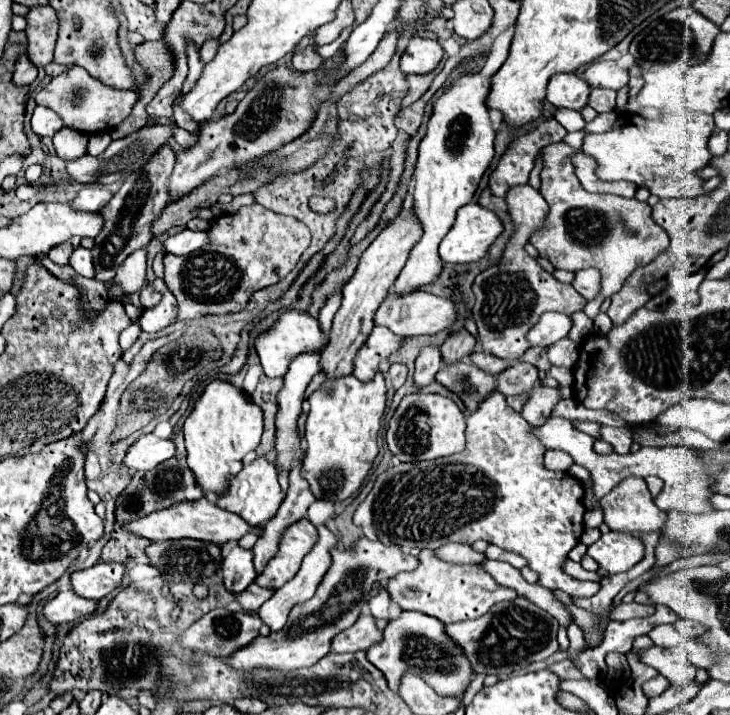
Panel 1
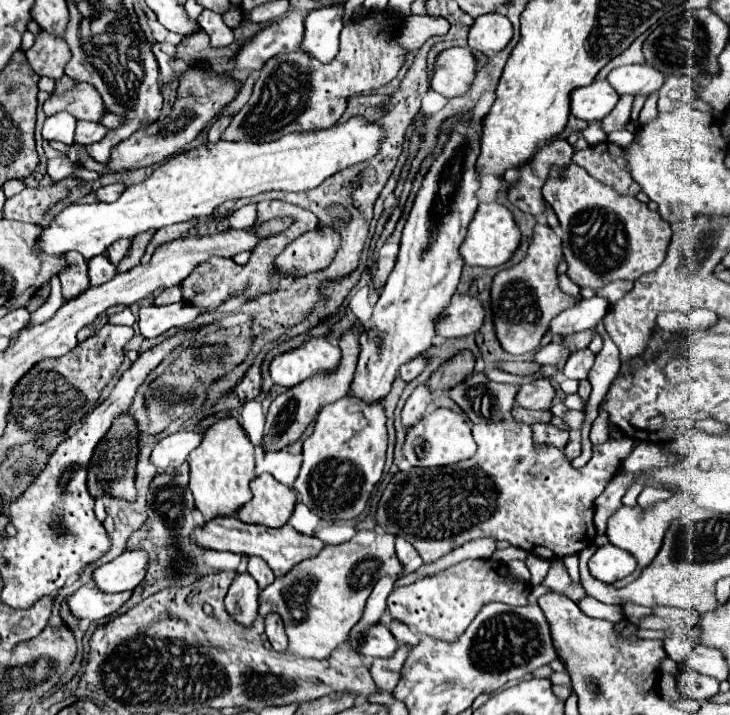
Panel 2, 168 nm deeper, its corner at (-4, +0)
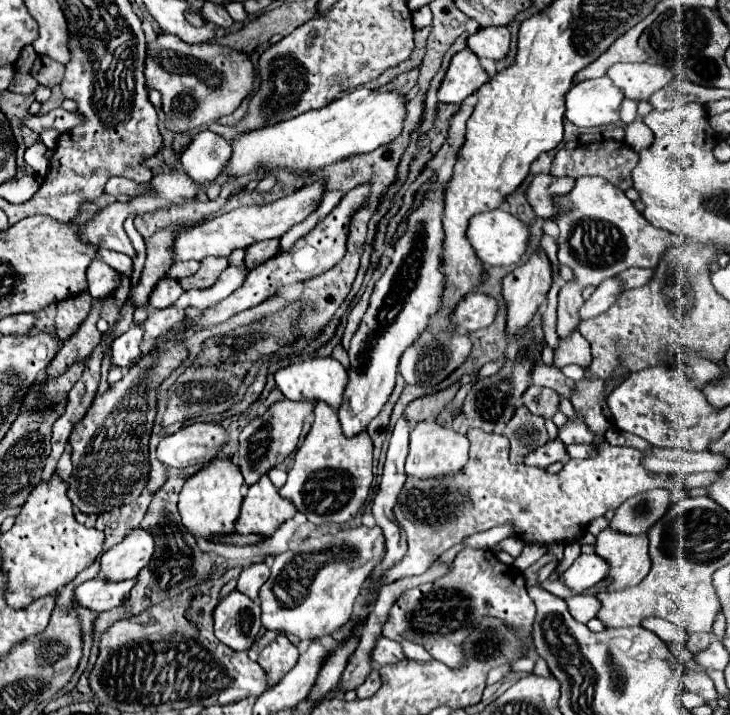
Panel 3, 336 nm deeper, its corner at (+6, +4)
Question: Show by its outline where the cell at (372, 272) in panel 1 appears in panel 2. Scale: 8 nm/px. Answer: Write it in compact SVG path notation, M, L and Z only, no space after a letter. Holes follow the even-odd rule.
M350 330L348 334L344 334L340 338L340 350L342 350L342 362L340 362L340 368L332 374L318 374L290 390L286 390L284 394L280 394L270 410L268 410L268 416L266 416L266 428L264 428L264 440L262 440L262 448L264 452L278 452L278 450L284 450L288 448L290 444L294 444L304 432L306 428L310 426L310 422L316 420L318 412L330 404L330 402L336 402L340 398L344 398L348 394L348 388L350 388L350 382L354 378L354 368L356 368L356 360L358 360L358 338L360 338L362 332L358 330Z

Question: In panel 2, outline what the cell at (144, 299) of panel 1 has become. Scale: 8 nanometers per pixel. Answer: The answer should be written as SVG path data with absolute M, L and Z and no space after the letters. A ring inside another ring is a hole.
M176 286L176 288L162 290L162 292L156 296L156 300L154 300L156 306L166 306L166 304L174 304L174 302L182 302L182 292L180 292L178 286Z

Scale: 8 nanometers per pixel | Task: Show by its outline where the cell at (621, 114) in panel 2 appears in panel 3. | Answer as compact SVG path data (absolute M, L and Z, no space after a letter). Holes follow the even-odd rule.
M624 98L618 114L620 114L620 122L622 122L622 124L630 124L630 122L636 118L636 100Z

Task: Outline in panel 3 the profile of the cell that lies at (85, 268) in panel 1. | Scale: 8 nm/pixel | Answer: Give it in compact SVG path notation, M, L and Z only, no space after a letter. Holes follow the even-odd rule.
M94 258L92 264L88 266L86 280L88 280L88 292L92 294L92 298L102 298L102 296L106 298L116 288L114 270L108 264L104 264L100 258Z

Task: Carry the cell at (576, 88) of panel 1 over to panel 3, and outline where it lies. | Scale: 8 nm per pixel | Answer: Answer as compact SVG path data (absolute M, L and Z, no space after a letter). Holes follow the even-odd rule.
M608 76L574 84L566 100L566 118L576 126L608 126L618 122L618 108L624 94Z

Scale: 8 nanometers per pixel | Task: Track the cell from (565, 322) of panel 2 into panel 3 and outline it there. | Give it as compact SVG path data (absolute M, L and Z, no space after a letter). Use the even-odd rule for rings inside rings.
M616 278L604 280L604 282L592 292L592 296L590 296L588 300L584 300L582 308L578 310L580 318L582 318L582 320L588 320L588 318L594 318L594 316L602 314L606 308L610 308L610 306L616 302L616 298L618 298L620 292L622 292L622 288L618 286L618 280L616 280Z

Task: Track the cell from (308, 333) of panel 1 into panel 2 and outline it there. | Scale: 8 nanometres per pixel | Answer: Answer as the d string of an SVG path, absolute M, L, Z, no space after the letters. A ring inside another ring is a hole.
M312 338L302 348L274 358L270 374L278 386L298 386L320 372L336 372L340 366L340 356L340 350L326 338Z

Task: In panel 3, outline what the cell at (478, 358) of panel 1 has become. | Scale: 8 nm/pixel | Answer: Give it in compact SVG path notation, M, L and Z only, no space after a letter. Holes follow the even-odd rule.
M540 359L532 366L530 382L536 386L548 386L566 398L570 398L570 392L574 388L574 382L568 380L556 366L546 366Z

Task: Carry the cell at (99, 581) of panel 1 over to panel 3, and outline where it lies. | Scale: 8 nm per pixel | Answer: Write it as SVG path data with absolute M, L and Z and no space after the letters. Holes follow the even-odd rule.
M138 528L132 530L120 544L110 548L100 558L100 578L106 582L120 582L136 578L154 554L152 534Z

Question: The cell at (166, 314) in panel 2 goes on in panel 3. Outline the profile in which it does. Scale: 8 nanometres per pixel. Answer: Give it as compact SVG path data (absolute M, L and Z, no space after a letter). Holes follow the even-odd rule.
M132 324L130 330L112 342L112 366L128 368L140 356L144 324Z

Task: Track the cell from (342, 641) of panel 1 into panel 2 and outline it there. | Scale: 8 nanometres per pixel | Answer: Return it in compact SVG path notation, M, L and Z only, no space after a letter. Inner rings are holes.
M376 624L368 630L366 638L358 648L364 656L372 658L390 658L398 650L398 642L384 624Z

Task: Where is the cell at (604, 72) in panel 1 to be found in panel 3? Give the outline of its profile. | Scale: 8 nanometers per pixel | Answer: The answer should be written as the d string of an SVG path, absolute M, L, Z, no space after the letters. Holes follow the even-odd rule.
M634 62L614 64L612 68L608 68L606 76L624 92L626 98L648 100L652 92L664 88L674 78L674 72L658 64Z

